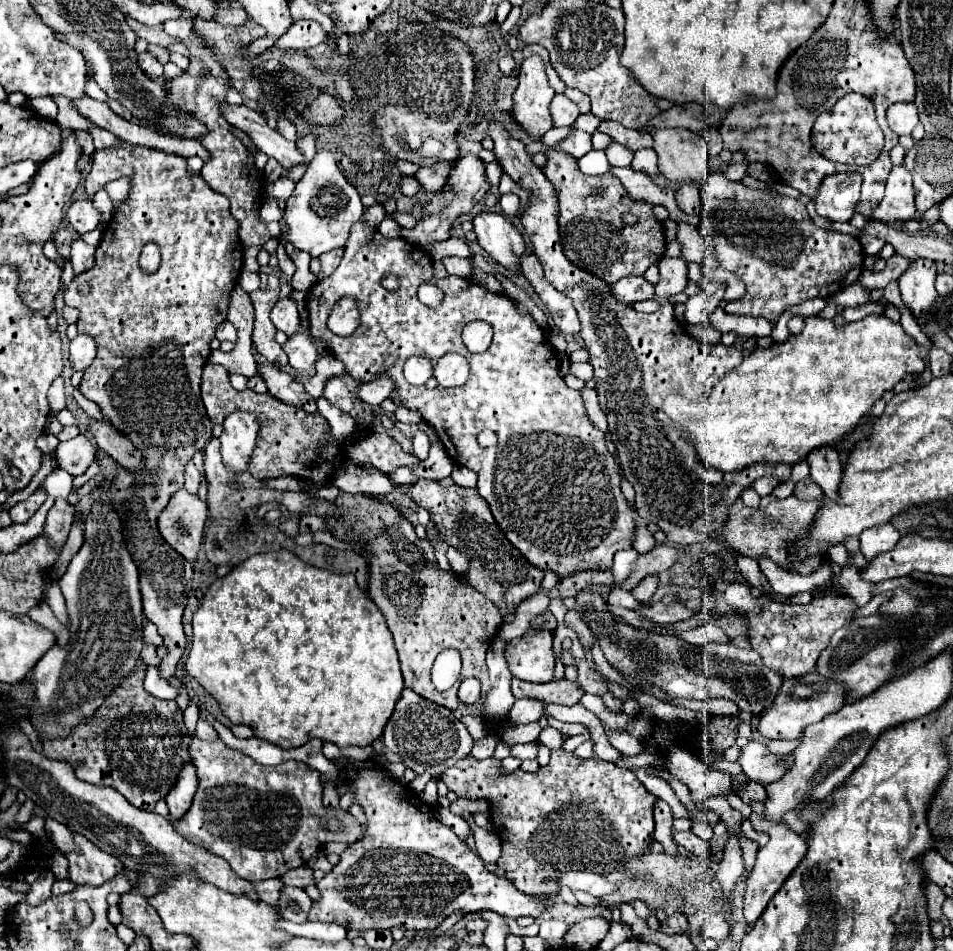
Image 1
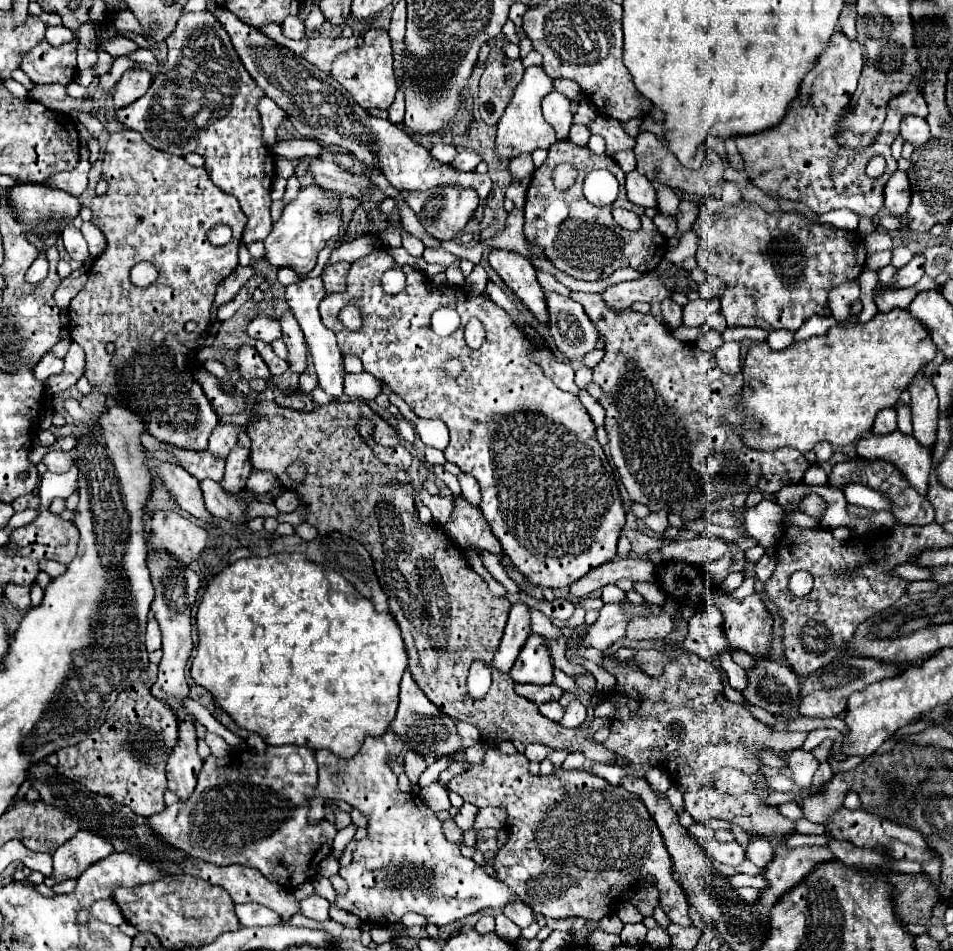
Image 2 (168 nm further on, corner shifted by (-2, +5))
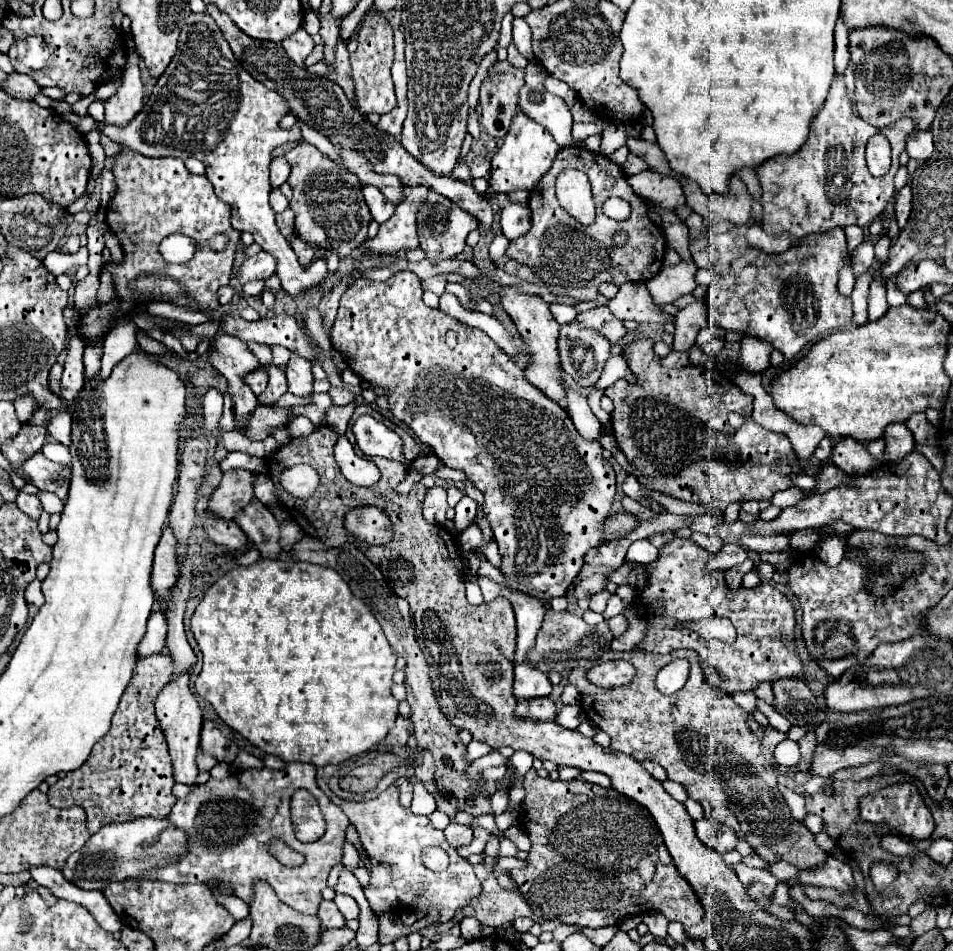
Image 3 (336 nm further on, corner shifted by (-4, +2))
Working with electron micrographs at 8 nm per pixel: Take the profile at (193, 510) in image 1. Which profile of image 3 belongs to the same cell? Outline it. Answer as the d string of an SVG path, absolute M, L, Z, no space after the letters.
M171 526L163 528L163 536L155 548L155 560L153 560L153 572L151 572L151 584L155 588L155 594L161 590L171 588L179 580L179 558L177 558L177 538L171 530Z

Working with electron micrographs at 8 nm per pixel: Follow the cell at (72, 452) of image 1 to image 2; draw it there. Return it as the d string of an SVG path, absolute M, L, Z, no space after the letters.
M49 451L41 461L43 461L43 463L47 465L47 469L53 471L53 473L65 473L65 471L73 465L73 461L67 457L65 451Z

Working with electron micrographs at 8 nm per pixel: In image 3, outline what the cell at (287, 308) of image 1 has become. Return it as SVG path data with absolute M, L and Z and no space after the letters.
M291 352L291 360L285 366L287 372L287 384L289 392L297 396L313 394L313 374L311 374L311 362L297 356L297 352Z

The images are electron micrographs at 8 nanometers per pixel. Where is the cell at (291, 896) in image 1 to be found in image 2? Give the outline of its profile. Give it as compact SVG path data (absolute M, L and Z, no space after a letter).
M319 895L307 897L301 901L301 913L309 919L325 921L325 919L329 919L329 901L319 897Z

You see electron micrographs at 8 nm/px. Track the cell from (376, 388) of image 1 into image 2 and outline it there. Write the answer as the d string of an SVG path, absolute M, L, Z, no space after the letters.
M345 371L345 395L347 399L363 399L363 401L373 401L381 393L381 383L369 375L353 375Z

